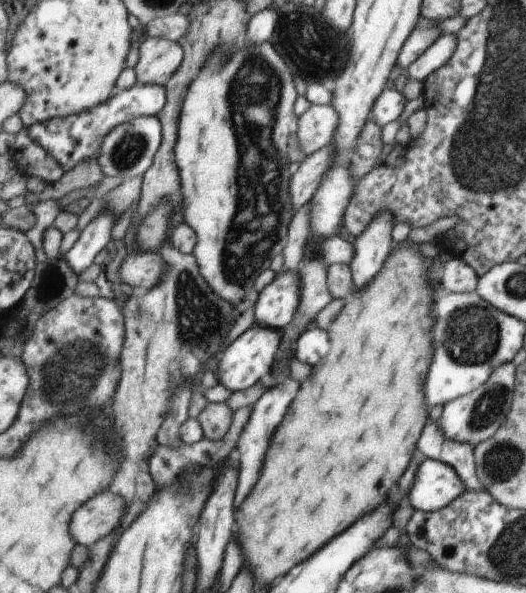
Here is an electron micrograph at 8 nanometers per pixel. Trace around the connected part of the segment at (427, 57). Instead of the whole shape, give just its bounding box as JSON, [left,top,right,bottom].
[407,34,456,81]

